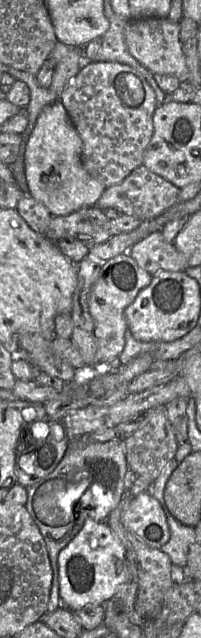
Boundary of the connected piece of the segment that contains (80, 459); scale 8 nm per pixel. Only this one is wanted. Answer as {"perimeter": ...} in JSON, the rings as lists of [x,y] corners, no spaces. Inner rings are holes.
{"perimeter":[[[124,441],[93,442],[86,446],[69,444],[57,467],[27,489],[26,509],[41,531],[52,569],[58,569],[60,551],[82,529],[87,518],[105,521],[126,495],[128,464]]]}

